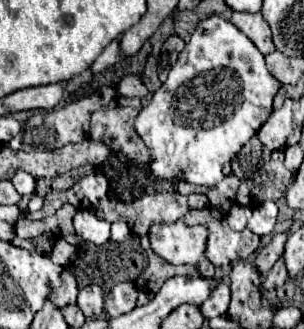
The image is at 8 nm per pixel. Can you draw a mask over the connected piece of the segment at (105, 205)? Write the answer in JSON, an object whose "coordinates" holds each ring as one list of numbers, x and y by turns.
{"coordinates":[[155,192,155,194,145,194,135,202,119,202,119,200,111,200,111,198,103,198,99,202,97,214,101,218,105,218,107,222,115,222,115,220,123,220,127,222,135,232,137,228,141,228,141,236,145,236,149,232,149,226,155,222,175,222,179,218,183,218,189,210,199,210,199,208,207,208,209,200,205,194,189,194,189,196,181,196,179,192]]}

